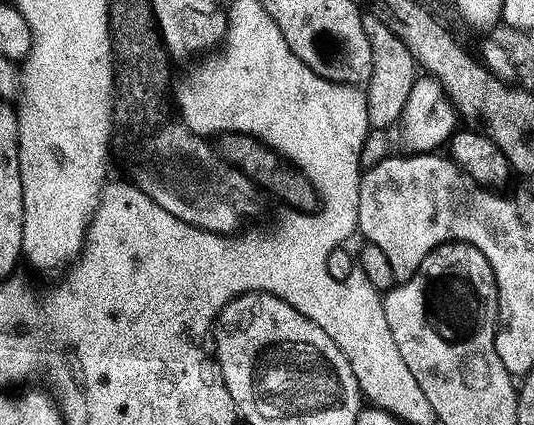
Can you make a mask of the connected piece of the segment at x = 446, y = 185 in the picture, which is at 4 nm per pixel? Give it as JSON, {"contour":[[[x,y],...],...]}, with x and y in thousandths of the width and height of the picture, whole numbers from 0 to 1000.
{"contour":[[[757,358],[738,372],[713,372],[676,412],[672,433],[672,518],[669,539],[682,567],[702,574],[725,602],[745,666],[764,659],[807,591],[833,569],[876,569],[910,551],[908,522],[893,504],[895,431],[888,428],[846,372],[818,358]]]}

